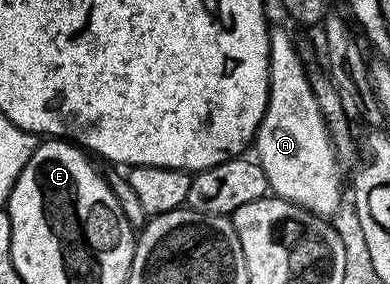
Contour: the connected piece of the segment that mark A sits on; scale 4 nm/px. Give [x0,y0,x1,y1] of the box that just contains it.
[255,27,341,217]

